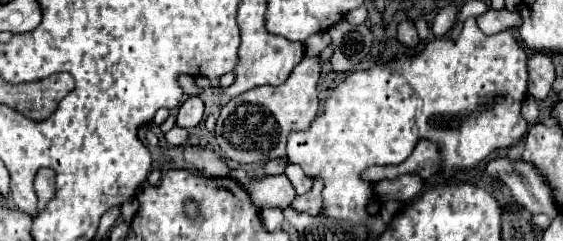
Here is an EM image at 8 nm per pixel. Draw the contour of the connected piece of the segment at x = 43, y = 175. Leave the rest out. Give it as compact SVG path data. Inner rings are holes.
M40 169L34 181L36 195L38 195L38 209L44 209L44 205L54 197L54 171L52 169Z

